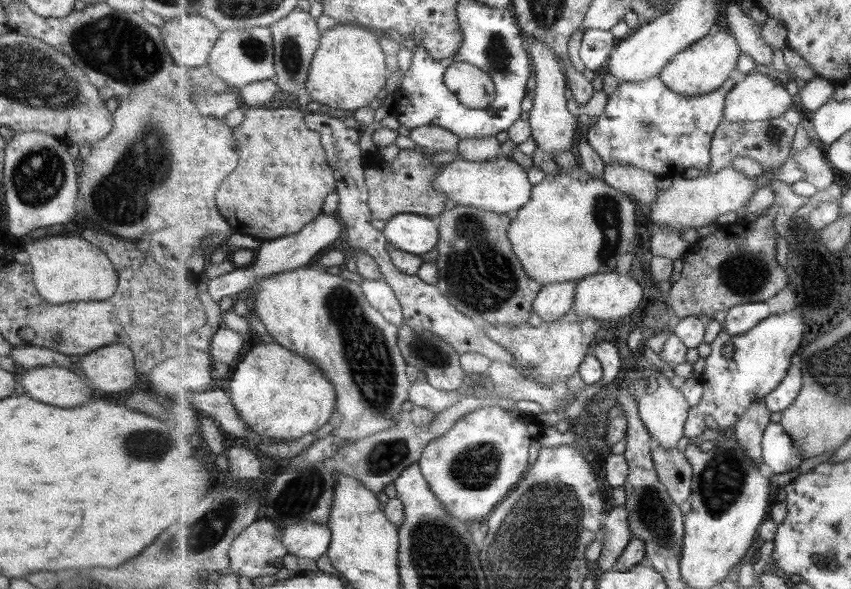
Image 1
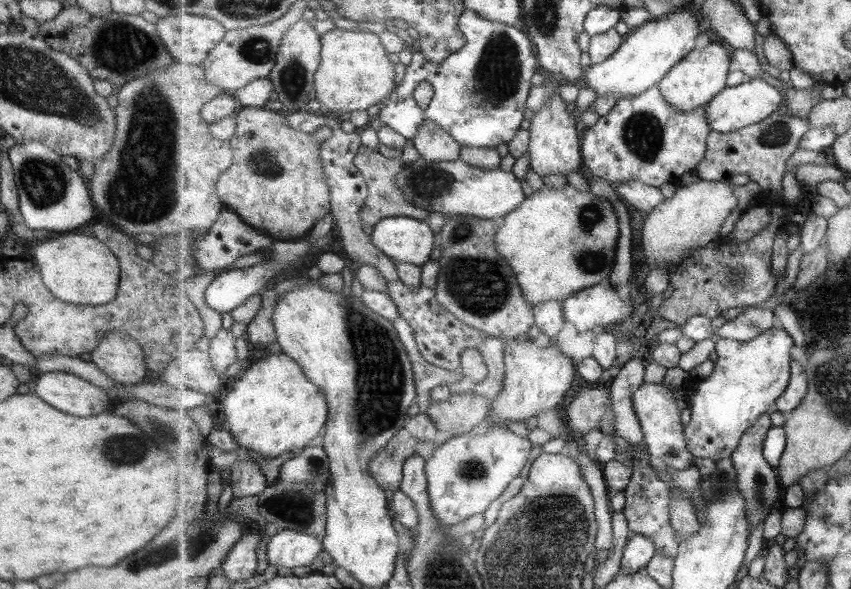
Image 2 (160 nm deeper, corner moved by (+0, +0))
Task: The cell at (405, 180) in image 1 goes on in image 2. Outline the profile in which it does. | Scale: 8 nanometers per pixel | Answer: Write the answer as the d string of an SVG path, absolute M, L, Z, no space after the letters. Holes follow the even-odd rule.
M363 146L355 158L355 165L362 172L367 181L367 188L369 188L365 206L360 210L363 225L375 227L383 218L390 218L391 216L409 216L419 221L427 220L429 212L409 202L402 196L399 187L396 185L396 174L399 174L400 170L405 169L405 166L408 165L407 162L403 163L400 158L393 158L392 153L385 150Z

